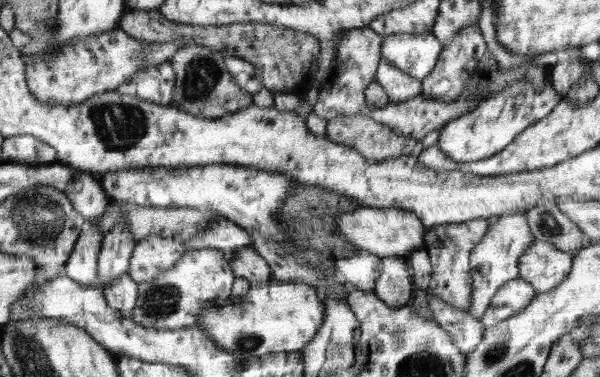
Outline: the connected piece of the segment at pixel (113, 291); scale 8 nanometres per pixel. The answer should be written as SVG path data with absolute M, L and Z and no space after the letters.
M129 273L106 282L103 290L109 305L119 310L125 318L131 319L138 295L138 284L129 276Z

